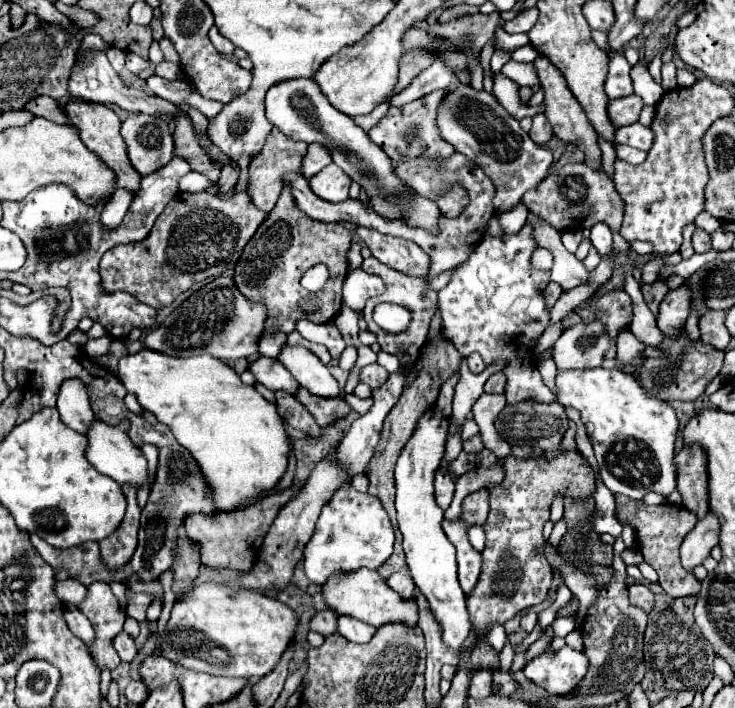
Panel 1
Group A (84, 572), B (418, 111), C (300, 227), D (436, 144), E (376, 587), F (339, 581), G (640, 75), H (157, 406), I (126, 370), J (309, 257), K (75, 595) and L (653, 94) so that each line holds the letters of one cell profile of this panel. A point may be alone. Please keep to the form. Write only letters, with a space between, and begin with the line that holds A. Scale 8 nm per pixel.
A
B D
C J
E F
G L
H I
K

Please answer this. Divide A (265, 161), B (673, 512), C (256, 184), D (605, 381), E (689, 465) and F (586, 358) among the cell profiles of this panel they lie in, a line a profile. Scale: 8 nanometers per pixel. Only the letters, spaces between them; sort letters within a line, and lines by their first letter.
A C
B
D
E
F

